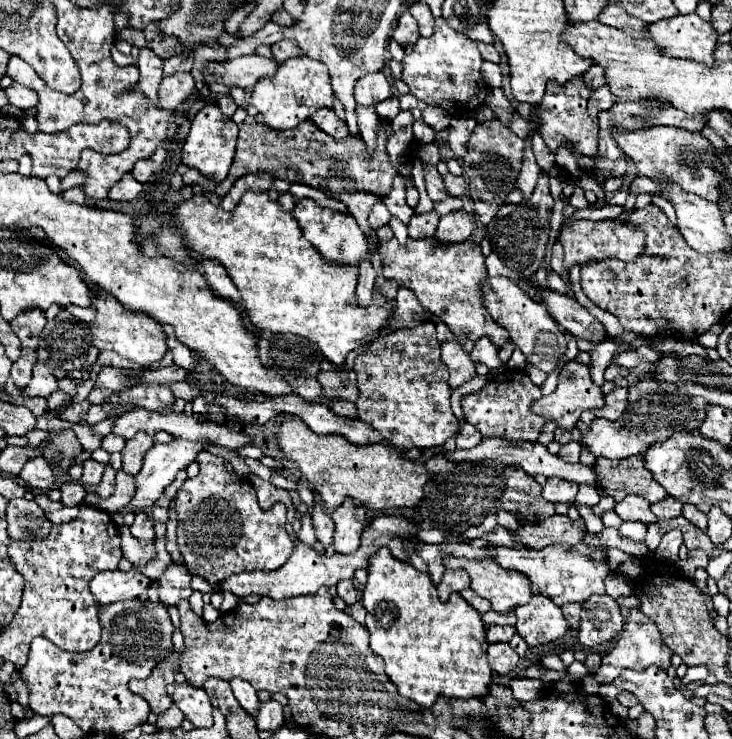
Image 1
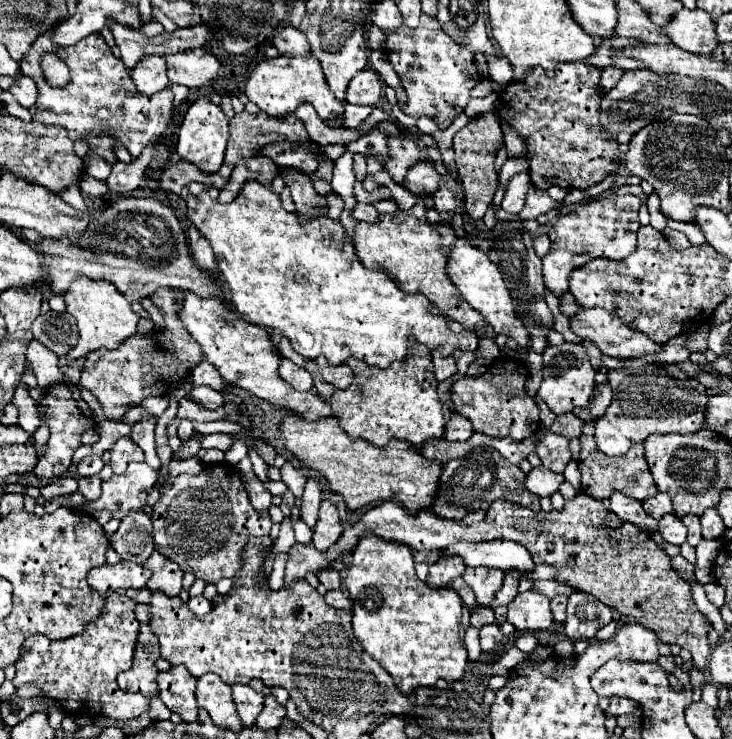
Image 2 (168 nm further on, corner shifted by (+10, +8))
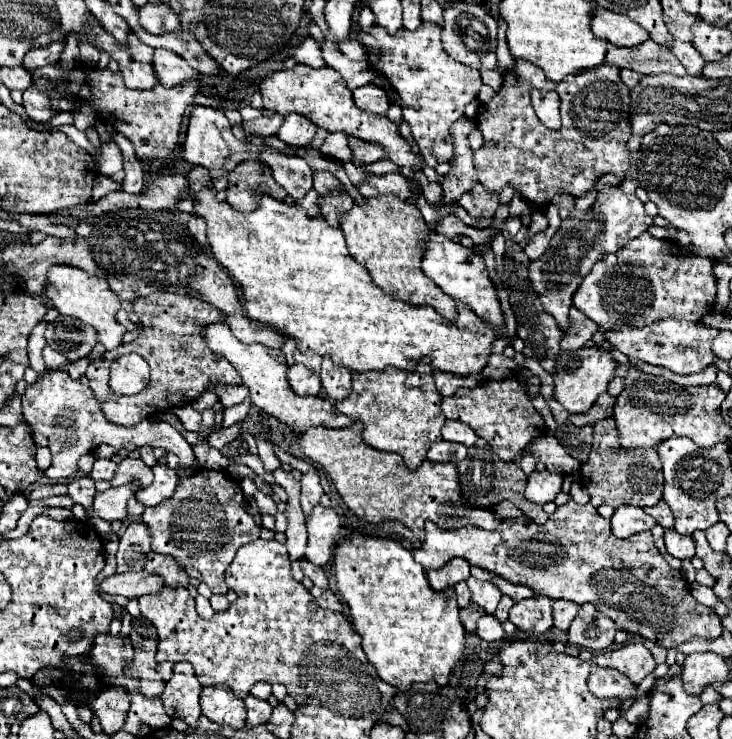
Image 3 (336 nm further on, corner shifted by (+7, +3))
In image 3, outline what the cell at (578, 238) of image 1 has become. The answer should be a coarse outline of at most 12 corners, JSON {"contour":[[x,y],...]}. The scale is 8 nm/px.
{"contour":[[604,187],[582,221],[530,263],[546,313],[570,327],[592,265],[652,225],[636,195]]}

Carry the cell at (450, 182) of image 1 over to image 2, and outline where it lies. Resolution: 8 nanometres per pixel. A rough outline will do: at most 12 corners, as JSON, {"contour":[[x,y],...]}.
{"contour":[[433,162],[409,168],[403,186],[415,194],[433,194],[441,174]]}

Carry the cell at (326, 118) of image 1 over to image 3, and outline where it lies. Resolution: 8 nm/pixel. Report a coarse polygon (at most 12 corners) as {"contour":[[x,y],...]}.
{"contour":[[288,115],[276,137],[288,145],[310,145],[316,125]]}

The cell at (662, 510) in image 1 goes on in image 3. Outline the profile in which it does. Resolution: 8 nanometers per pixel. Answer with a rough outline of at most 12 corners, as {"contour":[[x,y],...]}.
{"contour":[[666,501],[644,511],[656,519],[664,529],[674,527],[674,517]]}

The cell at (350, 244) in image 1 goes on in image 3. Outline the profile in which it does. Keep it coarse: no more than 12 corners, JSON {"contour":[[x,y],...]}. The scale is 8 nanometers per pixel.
{"contour":[[268,147],[258,157],[290,197],[312,189],[306,159]]}

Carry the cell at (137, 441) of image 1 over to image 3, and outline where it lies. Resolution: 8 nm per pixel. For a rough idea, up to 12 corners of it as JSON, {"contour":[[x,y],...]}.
{"contour":[[134,457],[118,463],[112,487],[140,481],[140,489],[152,483],[152,469]]}

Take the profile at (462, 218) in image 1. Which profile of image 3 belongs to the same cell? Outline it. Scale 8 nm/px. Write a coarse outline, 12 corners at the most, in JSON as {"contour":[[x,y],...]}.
{"contour":[[468,117],[450,129],[454,167],[440,181],[448,201],[460,199],[476,183]]}

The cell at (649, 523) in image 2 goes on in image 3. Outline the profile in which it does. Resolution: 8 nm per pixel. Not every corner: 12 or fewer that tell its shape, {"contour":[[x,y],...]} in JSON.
{"contour":[[620,505],[612,533],[620,539],[652,529],[656,521],[640,507]]}

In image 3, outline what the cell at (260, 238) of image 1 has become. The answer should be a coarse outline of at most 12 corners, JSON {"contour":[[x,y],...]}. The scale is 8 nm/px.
{"contour":[[200,189],[252,321],[352,371],[480,373],[498,332],[388,297],[322,215]]}

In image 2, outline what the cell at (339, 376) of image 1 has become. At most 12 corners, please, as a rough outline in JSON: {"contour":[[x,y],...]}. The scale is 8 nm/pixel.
{"contour":[[323,356],[315,360],[323,380],[347,388],[353,372],[347,364],[331,366]]}

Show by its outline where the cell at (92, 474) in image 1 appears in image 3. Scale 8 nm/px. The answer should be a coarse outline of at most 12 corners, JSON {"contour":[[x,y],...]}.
{"contour":[[96,459],[92,479],[110,481],[116,471],[112,459]]}

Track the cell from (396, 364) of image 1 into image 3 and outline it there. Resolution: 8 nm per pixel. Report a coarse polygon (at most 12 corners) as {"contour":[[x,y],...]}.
{"contour":[[352,373],[336,409],[416,469],[446,421],[432,375]]}

